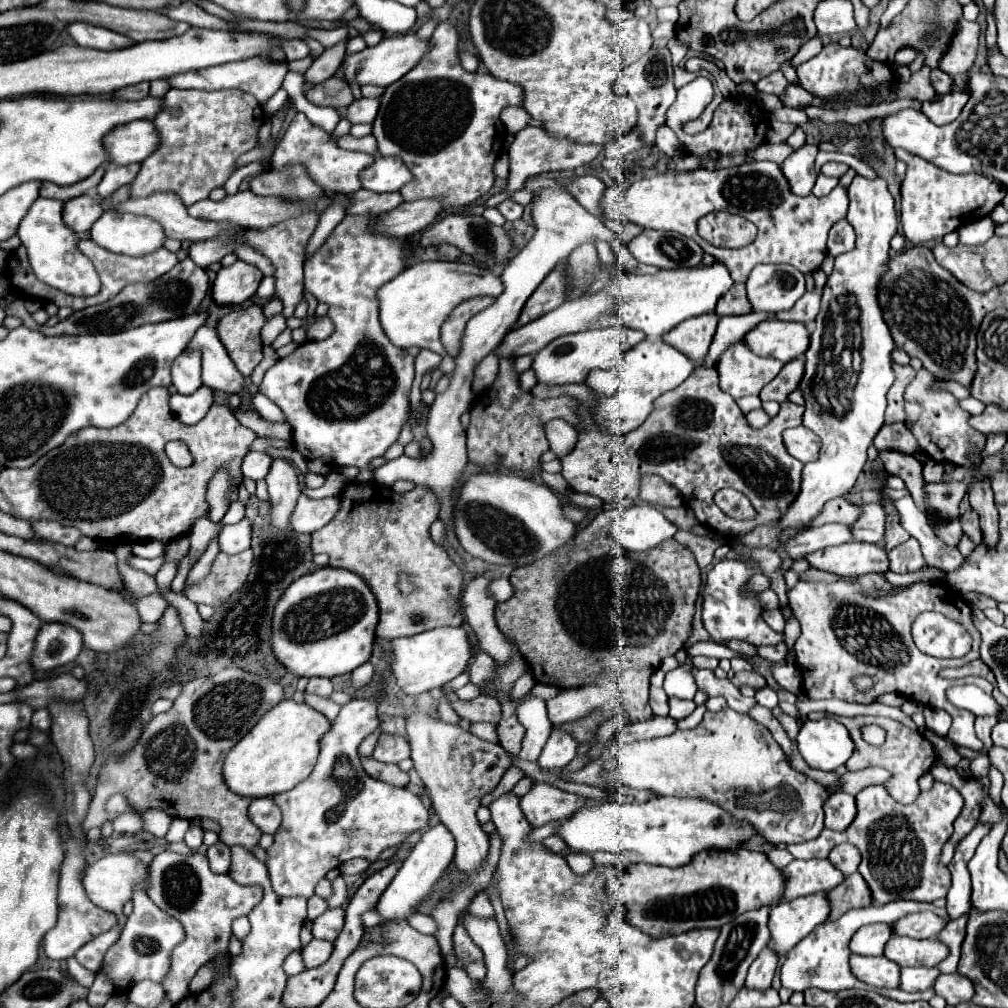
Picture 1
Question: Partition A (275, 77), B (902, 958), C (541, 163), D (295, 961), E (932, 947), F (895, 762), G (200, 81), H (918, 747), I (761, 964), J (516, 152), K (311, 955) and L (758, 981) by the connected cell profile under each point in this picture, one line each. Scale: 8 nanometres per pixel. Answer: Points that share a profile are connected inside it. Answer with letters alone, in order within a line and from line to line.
A G
B E
C J
D
F H
I L
K

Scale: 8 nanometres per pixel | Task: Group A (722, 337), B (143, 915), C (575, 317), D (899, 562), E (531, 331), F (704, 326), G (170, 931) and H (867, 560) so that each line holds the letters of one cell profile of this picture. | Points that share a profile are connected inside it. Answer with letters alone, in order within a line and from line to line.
A
B G
C E
D
F
H

